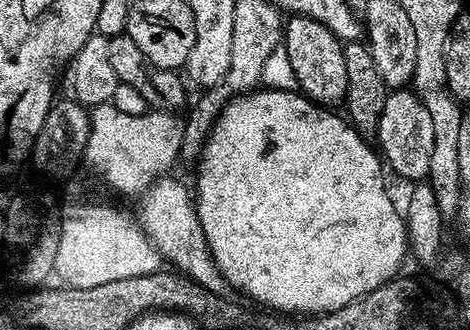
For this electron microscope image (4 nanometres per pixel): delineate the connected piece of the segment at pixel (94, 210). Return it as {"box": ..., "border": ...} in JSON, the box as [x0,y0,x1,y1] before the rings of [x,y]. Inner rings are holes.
{"box":[54,193,163,289],"border":[[[78,193],[66,201],[66,210],[60,213],[62,234],[60,235],[59,251],[56,254],[54,273],[59,282],[65,283],[71,289],[87,289],[100,287],[100,283],[116,283],[116,279],[132,279],[132,275],[148,275],[159,272],[163,268],[162,257],[156,247],[144,235],[137,220],[130,217],[122,209],[113,209],[106,201],[93,201],[90,197]]]}

